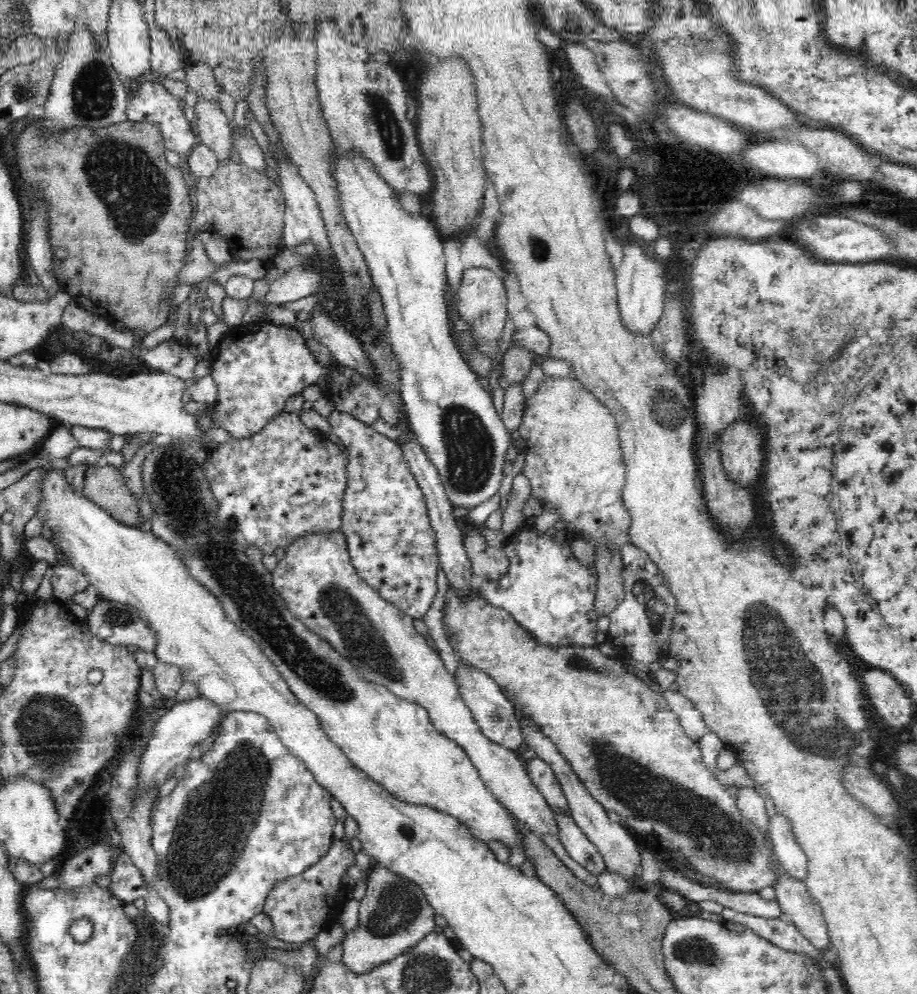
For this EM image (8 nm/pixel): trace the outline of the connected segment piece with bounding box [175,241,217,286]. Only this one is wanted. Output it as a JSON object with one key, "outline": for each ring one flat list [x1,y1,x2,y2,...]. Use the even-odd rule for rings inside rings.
{"outline":[[197,241,193,244,193,250,184,259,183,265,179,268,175,278,175,284,196,284,206,280,210,273,217,271,217,268,211,264,204,244]]}

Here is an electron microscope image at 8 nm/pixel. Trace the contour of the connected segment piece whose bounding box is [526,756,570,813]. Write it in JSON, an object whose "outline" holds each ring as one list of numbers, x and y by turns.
{"outline":[[535,756,528,760,526,771,537,789,544,795,551,809,570,813,558,777,549,764,546,764,542,758]]}

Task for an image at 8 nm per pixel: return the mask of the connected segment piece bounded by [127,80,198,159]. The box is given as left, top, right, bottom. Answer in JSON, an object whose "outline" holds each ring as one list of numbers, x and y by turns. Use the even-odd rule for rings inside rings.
{"outline":[[150,80,142,81,138,86,138,90,134,92,132,100,128,102,127,114,129,120,133,122,156,125,163,138,165,149,176,152,183,159,188,157,189,152,198,142,194,125,190,125,190,122,186,120,185,110,182,110,180,100,170,94,162,83,150,82]]}

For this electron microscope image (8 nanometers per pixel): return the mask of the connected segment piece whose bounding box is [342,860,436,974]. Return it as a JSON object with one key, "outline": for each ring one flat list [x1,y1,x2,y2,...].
{"outline":[[374,860,366,878,366,893,359,907,356,928,348,931,343,942,343,962,357,974,366,974,388,960,408,953,436,928,436,913,426,893,412,879,380,865]]}

